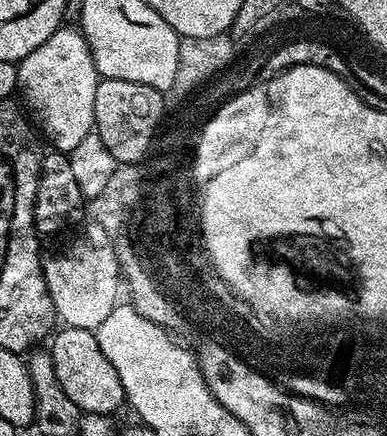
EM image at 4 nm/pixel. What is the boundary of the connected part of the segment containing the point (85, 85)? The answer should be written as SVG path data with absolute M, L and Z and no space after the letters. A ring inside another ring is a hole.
M76 27L58 28L42 47L30 51L26 59L19 61L18 66L18 93L24 96L26 109L28 104L31 120L38 129L40 124L39 132L42 137L44 132L55 152L70 155L86 135L94 132L94 94L102 80L84 34Z

